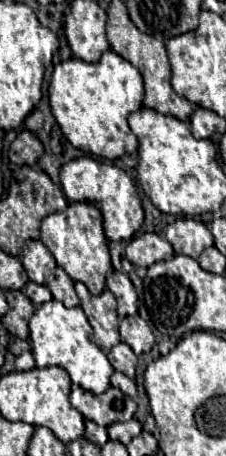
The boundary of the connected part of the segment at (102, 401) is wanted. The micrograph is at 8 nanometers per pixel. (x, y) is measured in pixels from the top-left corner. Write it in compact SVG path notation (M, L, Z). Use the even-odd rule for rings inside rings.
M72 385L70 403L84 415L84 419L102 427L130 421L136 413L136 403L116 387L108 387L104 393L94 395L78 385Z

